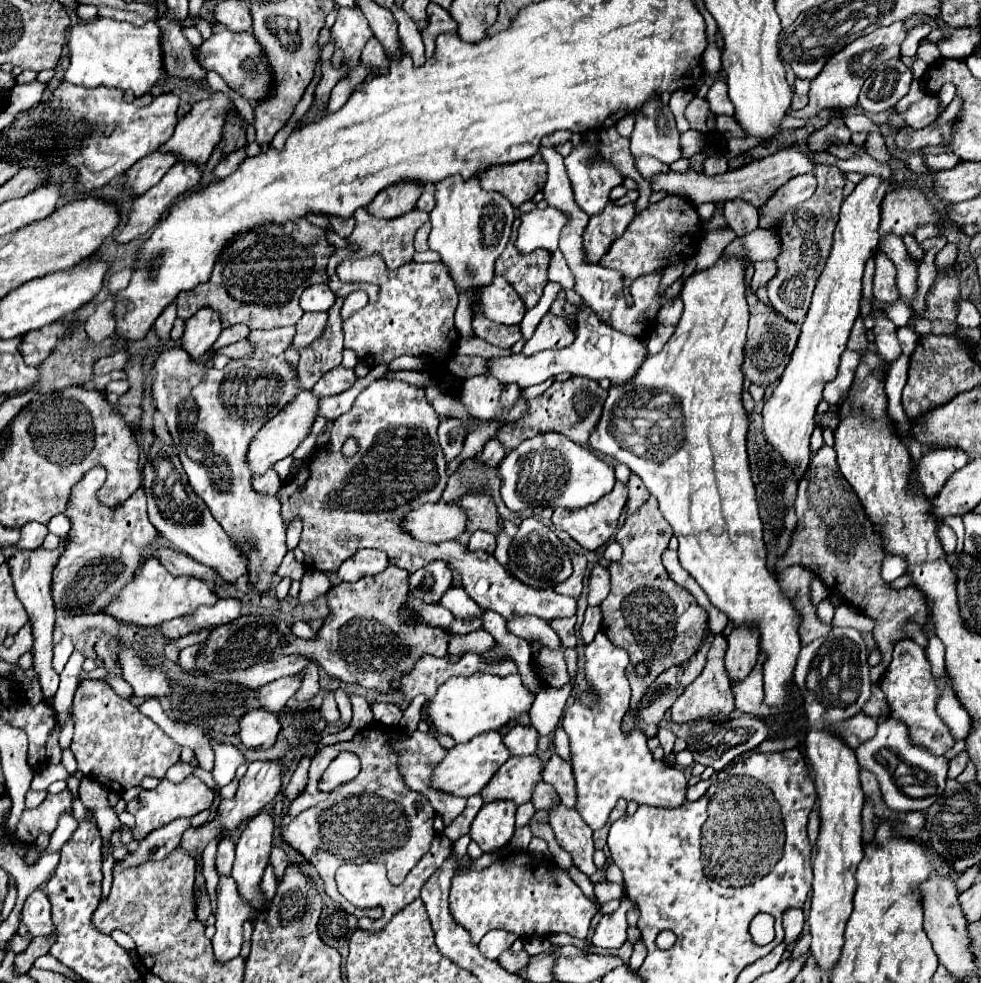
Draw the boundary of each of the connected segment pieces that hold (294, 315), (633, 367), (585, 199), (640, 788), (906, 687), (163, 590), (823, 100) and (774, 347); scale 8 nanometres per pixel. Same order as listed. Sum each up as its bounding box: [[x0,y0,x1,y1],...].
[[176,219,334,329],[488,291,646,387],[564,135,625,215],[562,631,686,831],[880,641,954,755],[102,557,218,627],[788,21,908,117],[742,265,800,387]]

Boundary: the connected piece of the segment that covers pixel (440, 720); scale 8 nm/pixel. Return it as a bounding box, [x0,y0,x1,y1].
[424,673,534,743]

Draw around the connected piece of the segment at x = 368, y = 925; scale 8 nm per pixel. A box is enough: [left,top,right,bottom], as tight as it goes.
[336,833,450,931]

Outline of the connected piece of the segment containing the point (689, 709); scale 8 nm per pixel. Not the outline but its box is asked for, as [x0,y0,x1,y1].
[672,635,734,723]

